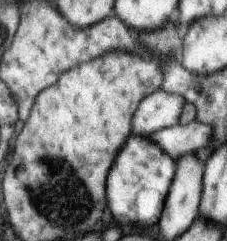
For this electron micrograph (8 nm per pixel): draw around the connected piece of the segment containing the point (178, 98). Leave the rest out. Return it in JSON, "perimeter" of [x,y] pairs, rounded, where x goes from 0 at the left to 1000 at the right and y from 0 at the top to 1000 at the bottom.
{"perimeter":[[[692,369],[683,386],[656,390],[652,402],[634,402],[630,419],[617,419],[604,465],[586,473],[586,556],[665,564],[696,539],[775,519],[793,498],[806,432],[815,432],[811,394]]]}

